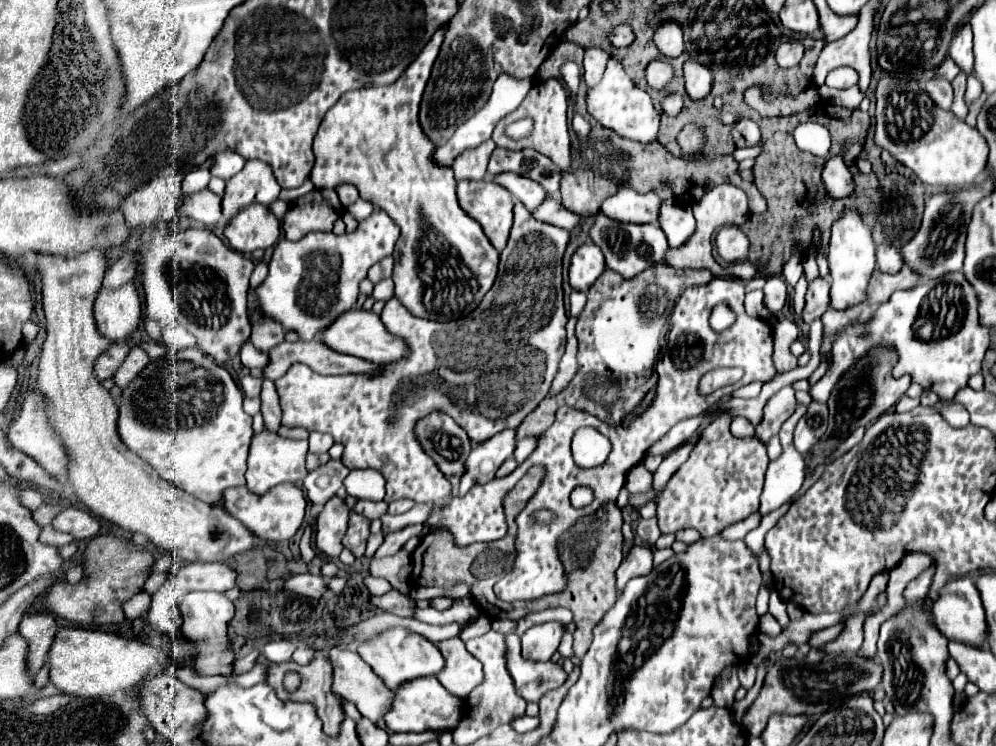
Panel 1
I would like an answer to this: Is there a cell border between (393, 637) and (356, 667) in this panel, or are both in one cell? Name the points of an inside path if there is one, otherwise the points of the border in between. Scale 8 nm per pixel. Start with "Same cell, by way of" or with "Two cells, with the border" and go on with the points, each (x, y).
Two cells, with the border (355, 648), (358, 654), (373, 668), (376, 676), (379, 676), (383, 683), (391, 689)

